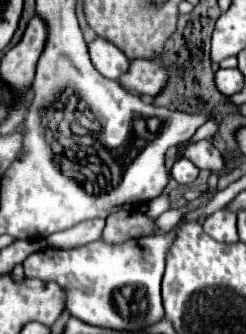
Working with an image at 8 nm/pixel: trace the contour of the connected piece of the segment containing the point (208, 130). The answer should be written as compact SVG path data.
M208 120L204 126L200 126L200 130L196 130L196 134L192 136L192 140L190 142L196 142L196 140L202 140L202 138L212 138L214 134L216 134L216 130L218 130L218 122L214 122L214 120Z

